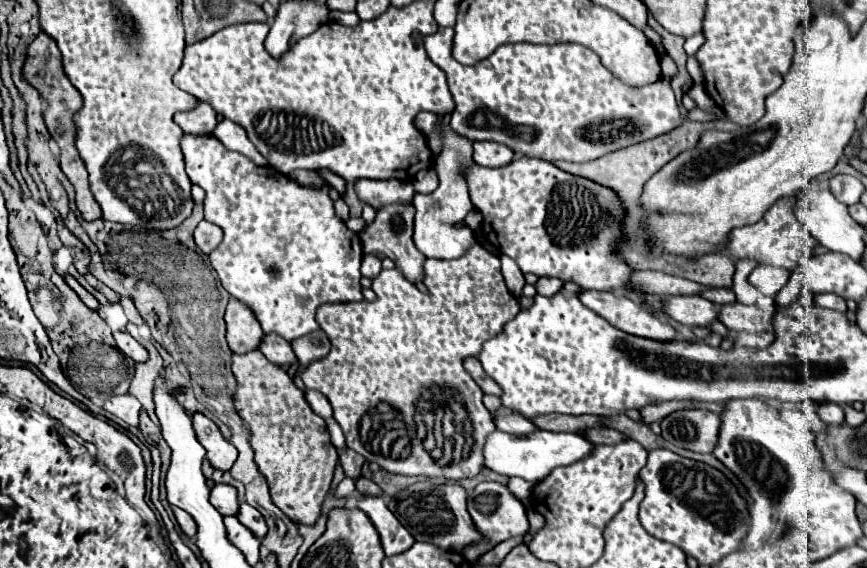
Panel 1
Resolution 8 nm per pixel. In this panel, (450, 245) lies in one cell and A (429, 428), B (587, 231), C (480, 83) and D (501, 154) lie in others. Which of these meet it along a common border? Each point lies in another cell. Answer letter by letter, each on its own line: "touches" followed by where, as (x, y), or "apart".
A: touches (454, 258)
B: touches (466, 183)
C: touches (456, 132)
D: touches (472, 153)

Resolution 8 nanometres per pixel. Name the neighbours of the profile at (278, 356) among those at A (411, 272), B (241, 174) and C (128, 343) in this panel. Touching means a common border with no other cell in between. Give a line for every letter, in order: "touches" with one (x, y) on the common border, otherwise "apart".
A: apart
B: touches (278, 335)
C: apart

